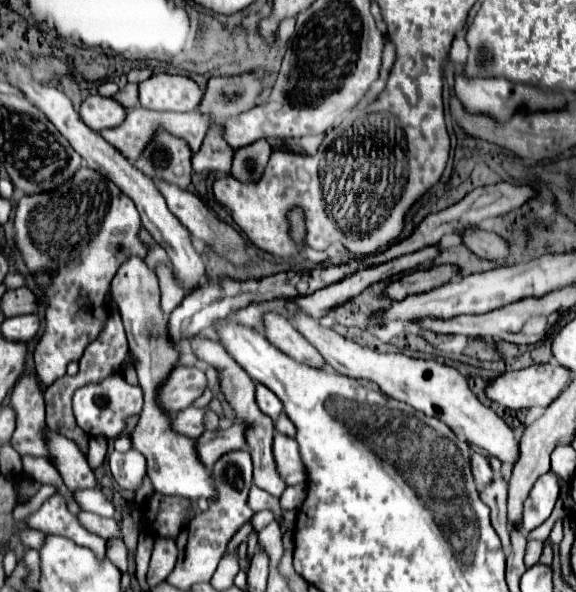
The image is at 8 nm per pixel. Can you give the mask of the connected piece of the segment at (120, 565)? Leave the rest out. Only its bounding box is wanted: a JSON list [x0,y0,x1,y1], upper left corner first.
[106,538,128,572]

